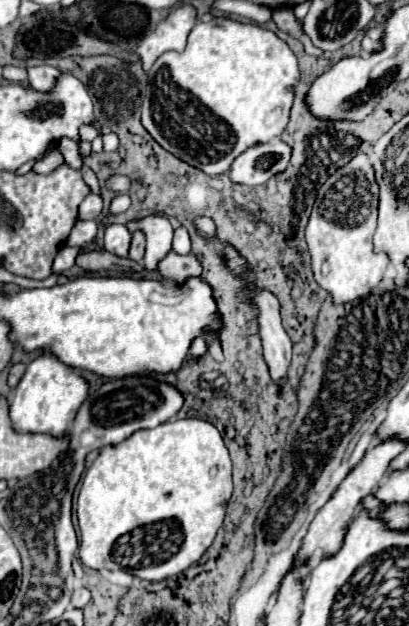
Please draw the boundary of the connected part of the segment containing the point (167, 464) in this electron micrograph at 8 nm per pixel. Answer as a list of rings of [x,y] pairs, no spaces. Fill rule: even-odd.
[[[172,419],[166,421],[154,429],[140,429],[136,431],[132,437],[128,437],[126,441],[118,443],[118,445],[106,445],[100,449],[100,455],[96,457],[96,461],[92,463],[92,467],[86,471],[84,481],[82,481],[82,491],[78,497],[78,523],[80,523],[80,563],[84,563],[90,569],[96,571],[126,571],[132,573],[140,579],[146,581],[164,581],[170,579],[178,573],[182,573],[184,569],[188,569],[190,565],[194,565],[204,551],[212,545],[216,531],[222,525],[224,519],[224,511],[226,511],[226,503],[232,496],[232,460],[228,455],[228,449],[222,441],[220,431],[202,419]]]

